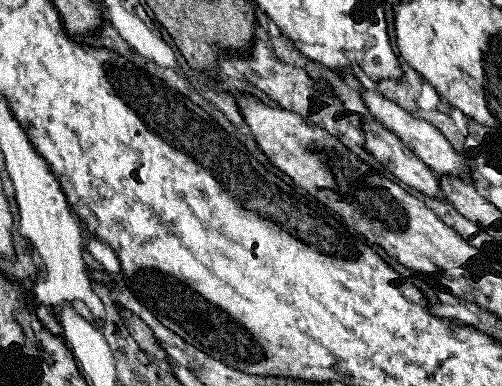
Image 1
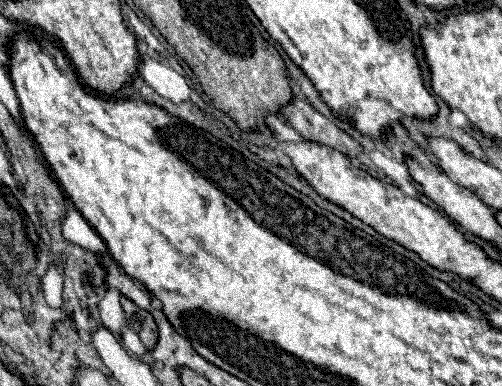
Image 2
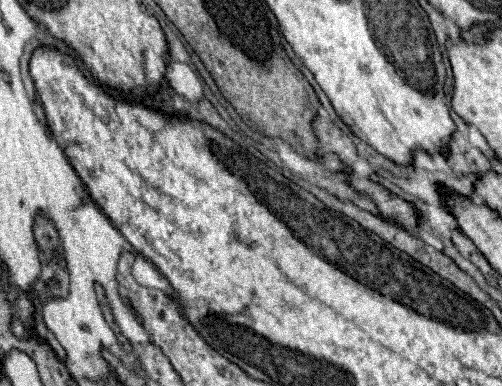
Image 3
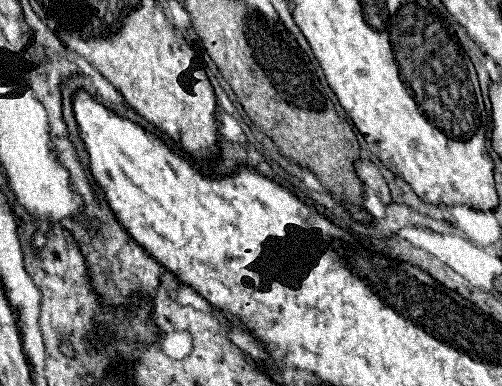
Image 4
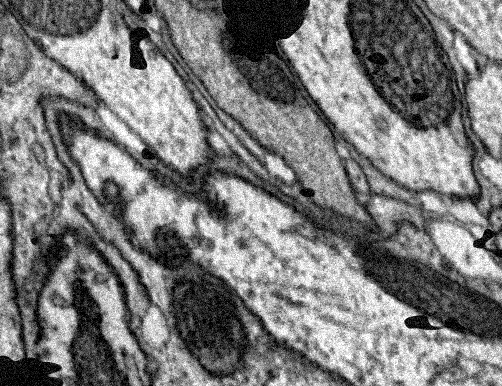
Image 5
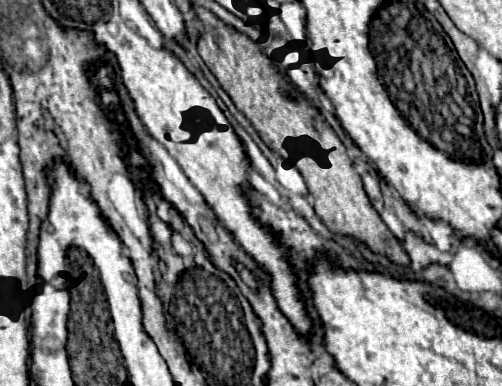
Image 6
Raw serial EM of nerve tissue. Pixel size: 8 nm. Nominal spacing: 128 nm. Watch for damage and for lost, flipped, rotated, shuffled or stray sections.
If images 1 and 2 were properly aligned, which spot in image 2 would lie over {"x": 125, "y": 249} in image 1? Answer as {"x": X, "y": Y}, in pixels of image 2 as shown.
{"x": 154, "y": 282}

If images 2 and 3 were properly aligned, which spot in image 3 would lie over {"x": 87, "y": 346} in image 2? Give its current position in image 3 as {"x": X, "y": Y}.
{"x": 79, "y": 326}

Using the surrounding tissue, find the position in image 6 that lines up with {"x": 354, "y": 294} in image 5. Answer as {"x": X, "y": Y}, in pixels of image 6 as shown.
{"x": 359, "y": 298}

